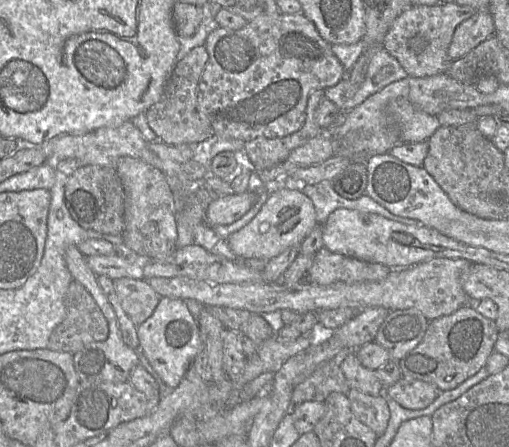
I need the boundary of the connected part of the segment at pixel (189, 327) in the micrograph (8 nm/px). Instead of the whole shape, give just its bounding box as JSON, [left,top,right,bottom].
[138,297,201,388]

